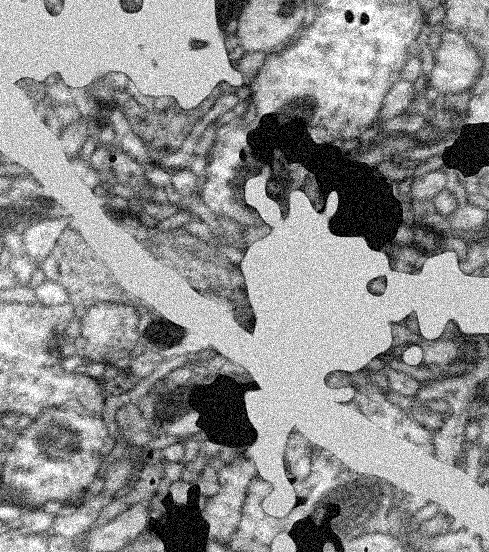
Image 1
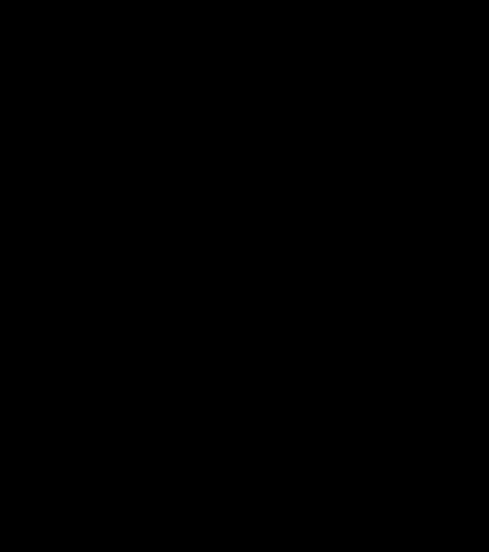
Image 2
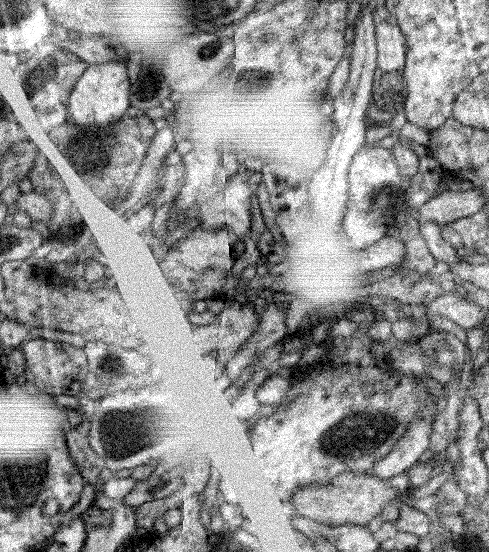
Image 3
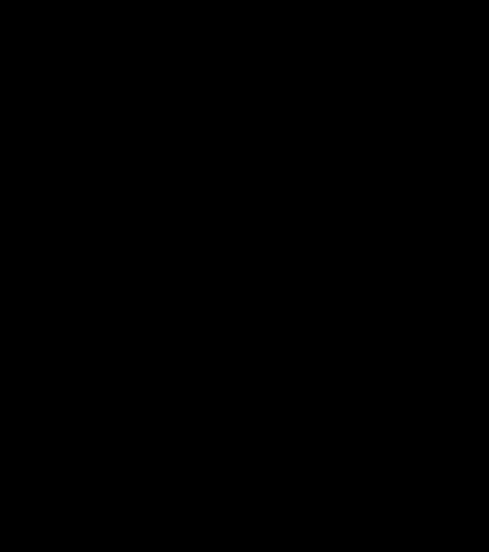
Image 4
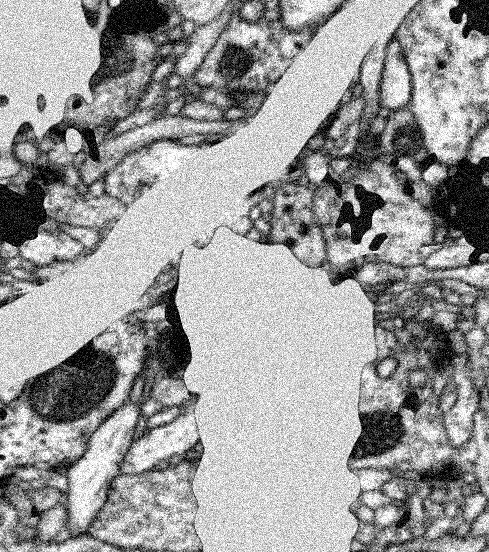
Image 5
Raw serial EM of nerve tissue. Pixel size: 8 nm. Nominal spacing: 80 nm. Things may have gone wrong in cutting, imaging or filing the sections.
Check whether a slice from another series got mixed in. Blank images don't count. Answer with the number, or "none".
none

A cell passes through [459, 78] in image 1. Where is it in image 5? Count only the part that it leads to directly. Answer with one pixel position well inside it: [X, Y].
[395, 85]

